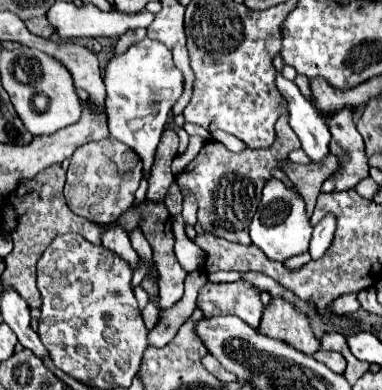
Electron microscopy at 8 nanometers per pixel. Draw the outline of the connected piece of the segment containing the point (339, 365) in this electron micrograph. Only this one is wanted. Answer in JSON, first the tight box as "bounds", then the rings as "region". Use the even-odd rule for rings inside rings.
{"bounds":[314,350,346,374],"region":[[[318,350],[314,354],[314,358],[318,362],[324,362],[332,372],[338,372],[338,374],[344,374],[346,370],[346,360],[338,354],[338,352],[326,352],[326,350]]]}

